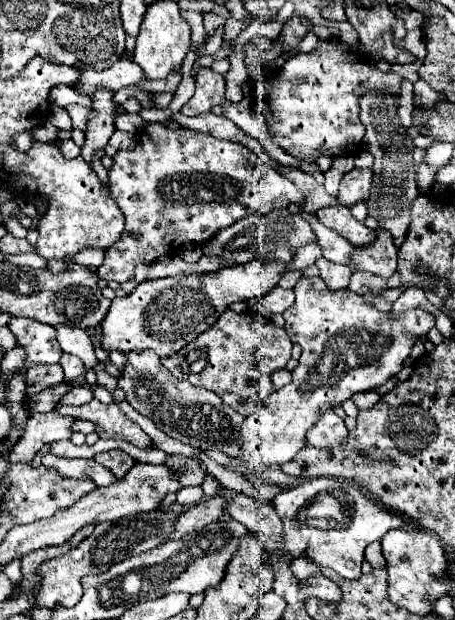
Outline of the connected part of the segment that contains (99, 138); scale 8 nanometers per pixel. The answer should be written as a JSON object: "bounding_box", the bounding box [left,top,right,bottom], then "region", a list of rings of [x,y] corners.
{"bounding_box":[81,91,117,167],"region":[[[99,91],[95,93],[93,97],[93,109],[97,111],[91,121],[89,121],[89,127],[87,127],[87,133],[85,133],[85,145],[81,149],[81,157],[85,159],[85,163],[89,163],[93,167],[93,159],[95,159],[95,153],[101,151],[103,147],[107,147],[109,143],[109,137],[113,135],[115,131],[115,119],[113,119],[113,111],[117,109],[113,103],[111,103],[111,97],[113,93],[109,91]]]}

